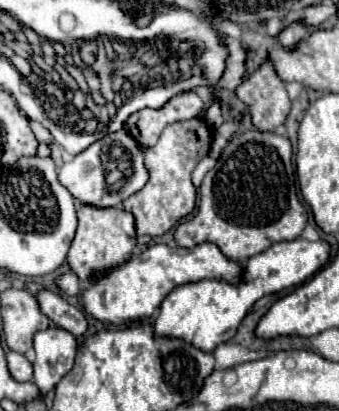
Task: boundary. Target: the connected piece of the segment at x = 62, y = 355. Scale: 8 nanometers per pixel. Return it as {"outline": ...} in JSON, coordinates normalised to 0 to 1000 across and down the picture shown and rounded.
{"outline":[[[145,793],[139,803],[103,813],[97,837],[109,856],[97,881],[97,929],[115,939],[121,959],[139,959],[215,895],[227,827],[209,808],[174,793]]]}

